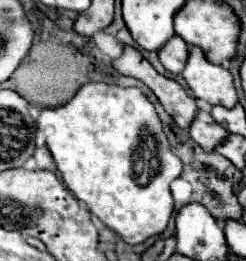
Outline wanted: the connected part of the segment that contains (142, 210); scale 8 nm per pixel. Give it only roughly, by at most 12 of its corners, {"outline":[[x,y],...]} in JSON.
{"outline":[[140,89],[42,109],[66,187],[122,241],[164,233],[170,151]]}

